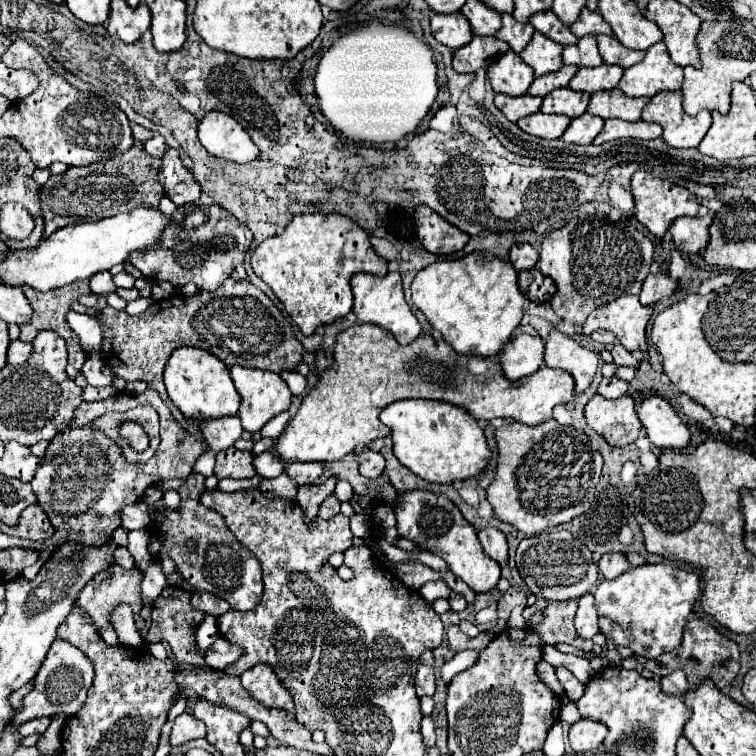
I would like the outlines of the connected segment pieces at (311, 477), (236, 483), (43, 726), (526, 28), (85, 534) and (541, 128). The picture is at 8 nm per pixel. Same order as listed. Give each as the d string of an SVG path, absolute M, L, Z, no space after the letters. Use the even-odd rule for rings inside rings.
M288 463L286 473L298 481L298 485L314 485L324 471L322 463Z
M260 475L252 477L252 479L222 479L218 481L218 489L220 491L240 491L240 489L246 489L246 487L258 487L260 485Z
M38 717L38 719L32 719L32 721L22 723L22 725L18 727L18 733L20 733L22 737L40 735L40 733L44 733L44 731L48 729L48 725L50 725L50 719L48 719L48 717Z
M502 15L502 29L498 31L498 39L506 41L512 51L520 53L532 39L534 27L530 23L518 23L512 15Z
M146 389L142 395L116 393L114 397L108 397L104 401L92 403L84 401L74 413L74 425L70 425L66 433L58 433L58 437L50 441L42 465L38 467L38 473L30 481L38 497L38 505L46 511L56 531L48 541L24 541L24 547L36 549L40 553L40 559L24 571L24 577L34 579L42 569L42 565L50 559L54 549L58 549L58 545L62 545L64 541L76 541L86 547L108 543L114 529L120 527L122 507L138 503L148 487L158 485L164 479L188 477L192 473L194 461L204 451L206 443L182 429L182 425L172 417L170 409L162 403L162 399L154 389ZM140 405L152 405L156 411L160 411L160 439L162 439L156 455L142 465L130 463L124 457L122 449L110 437L106 437L100 431L92 431L94 419L110 411L118 409L122 411Z
M534 113L530 117L524 117L518 121L518 127L534 137L542 139L558 139L566 127L570 125L570 117L558 117L558 115L544 115L544 113Z

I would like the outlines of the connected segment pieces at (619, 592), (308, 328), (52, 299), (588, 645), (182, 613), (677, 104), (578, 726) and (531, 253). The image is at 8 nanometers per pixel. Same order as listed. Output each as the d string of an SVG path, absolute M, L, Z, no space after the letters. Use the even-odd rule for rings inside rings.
M640 565L612 581L602 581L594 589L594 605L598 609L600 633L610 637L614 645L630 647L636 657L654 659L674 651L682 643L682 629L700 595L698 575L672 565Z
M306 213L296 215L284 229L282 235L274 235L264 239L252 253L250 265L254 273L274 291L274 295L284 305L286 313L292 317L292 321L298 325L298 329L304 335L312 335L316 327L328 325L336 319L346 317L352 311L352 291L350 291L350 277L358 271L372 273L372 275L386 275L388 263L386 259L378 257L370 245L370 237L364 229L360 229L354 221L350 221L344 215L330 213Z
M74 281L74 283L70 283L70 285L64 285L64 287L58 287L58 289L50 289L50 291L46 291L46 293L36 291L36 289L30 289L30 287L24 285L22 291L24 291L26 299L30 301L32 309L34 309L34 317L32 317L32 321L30 321L28 325L22 325L22 327L20 327L20 339L26 341L26 343L30 343L30 341L32 341L40 331L44 331L44 329L56 331L56 333L66 341L66 347L68 347L66 373L68 373L70 379L76 379L76 375L80 373L80 367L82 367L84 361L86 361L86 353L82 351L76 333L68 327L68 323L66 323L66 313L70 311L70 305L76 303L76 297L78 297L78 295L88 295L88 293L90 293L88 281Z
M576 599L568 601L552 601L544 609L544 621L540 625L534 625L530 629L538 631L544 643L572 643L574 647L592 651L592 641L578 637L574 629L574 615L576 615L578 603Z
M166 587L160 597L154 601L152 607L152 625L148 629L146 641L148 643L160 643L166 641L174 653L174 659L178 663L190 663L190 665L206 665L204 663L204 653L196 647L196 639L194 639L194 627L198 627L202 623L204 615L200 611L194 611L190 605L190 593L184 591L182 587Z
M658 93L642 111L644 121L662 125L662 139L670 147L696 147L710 129L710 111L700 111L696 117L684 113L682 93Z
M580 719L570 727L568 739L576 753L588 753L588 751L594 751L604 741L606 733L608 733L606 725L590 719Z
M524 243L524 245L514 245L510 249L510 263L514 265L516 271L524 271L524 269L532 269L538 261L538 251Z

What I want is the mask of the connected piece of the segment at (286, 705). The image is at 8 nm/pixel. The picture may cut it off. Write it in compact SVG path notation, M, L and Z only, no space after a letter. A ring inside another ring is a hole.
M254 665L252 669L240 675L240 681L242 681L242 687L264 707L282 709L288 713L288 717L294 717L292 695L278 681L270 665Z

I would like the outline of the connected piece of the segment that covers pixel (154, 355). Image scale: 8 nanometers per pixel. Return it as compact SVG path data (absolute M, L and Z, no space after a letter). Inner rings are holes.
M228 277L216 291L198 291L196 295L182 297L172 295L172 299L156 301L152 307L148 307L140 315L128 315L126 311L116 311L112 307L106 307L96 319L102 325L102 357L106 365L112 369L114 377L120 377L124 381L160 381L166 361L172 355L176 347L190 345L200 347L212 355L216 355L220 361L226 363L226 367L242 365L242 367L256 367L266 371L294 371L298 361L302 361L302 343L294 337L292 327L288 319L278 311L278 307L250 281L240 281L236 277Z

